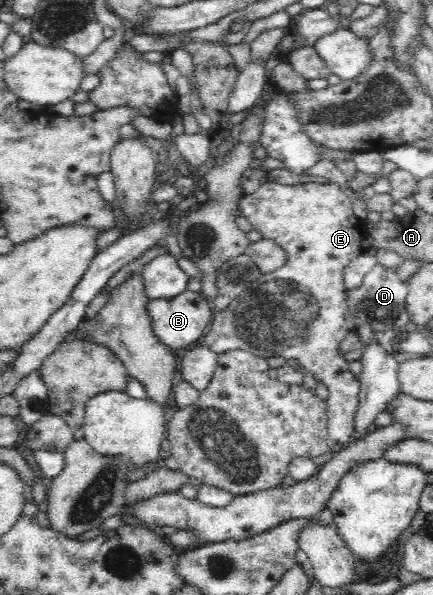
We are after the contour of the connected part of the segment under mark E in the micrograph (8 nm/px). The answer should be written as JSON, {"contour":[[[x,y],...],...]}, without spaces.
{"contour":[[[266,182],[254,194],[245,195],[239,200],[242,215],[248,219],[252,230],[260,232],[264,239],[276,242],[286,251],[286,264],[270,274],[260,276],[242,294],[231,300],[225,310],[214,311],[208,331],[202,338],[202,345],[218,355],[241,350],[264,359],[270,356],[283,356],[288,361],[298,359],[329,391],[327,442],[329,453],[334,455],[343,452],[353,443],[356,433],[354,420],[361,390],[361,383],[337,349],[340,341],[355,330],[356,324],[346,306],[343,272],[351,260],[371,248],[365,221],[352,213],[352,200],[344,192],[338,183],[279,185]]]}

